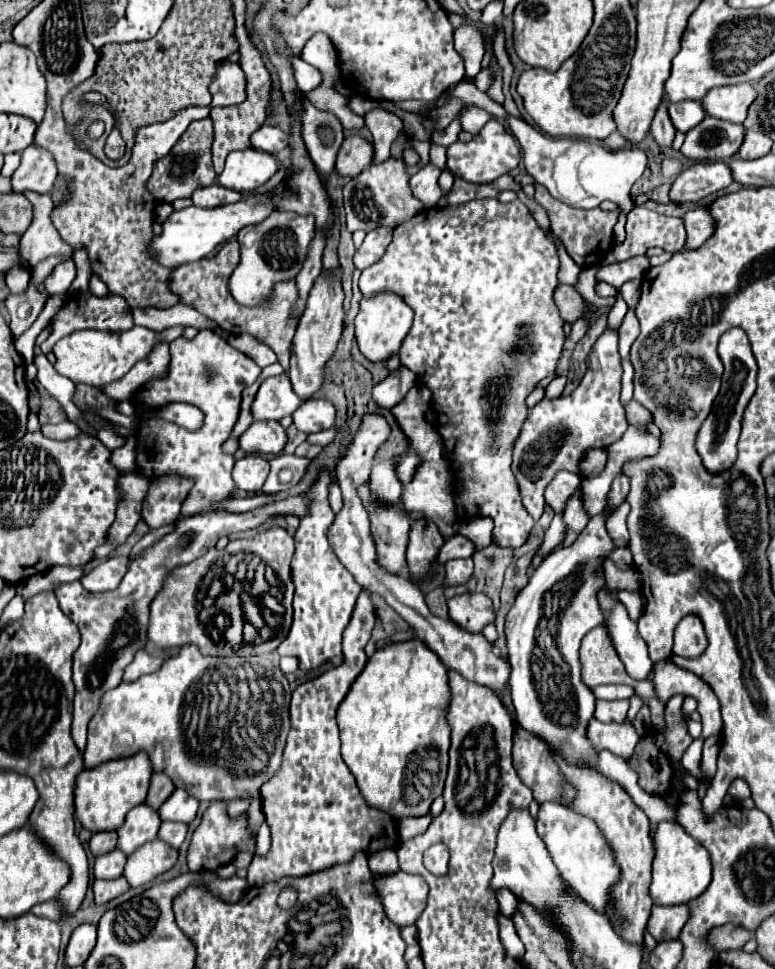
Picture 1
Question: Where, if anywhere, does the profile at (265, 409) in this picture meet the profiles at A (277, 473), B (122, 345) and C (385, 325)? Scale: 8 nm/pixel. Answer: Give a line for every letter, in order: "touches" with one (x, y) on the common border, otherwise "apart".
A: apart
B: apart
C: apart

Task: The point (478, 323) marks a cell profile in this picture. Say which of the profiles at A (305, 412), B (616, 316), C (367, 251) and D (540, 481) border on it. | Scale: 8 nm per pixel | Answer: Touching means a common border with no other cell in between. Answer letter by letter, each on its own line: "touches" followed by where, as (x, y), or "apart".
A: apart
B: apart
C: touches (383, 254)
D: touches (518, 485)

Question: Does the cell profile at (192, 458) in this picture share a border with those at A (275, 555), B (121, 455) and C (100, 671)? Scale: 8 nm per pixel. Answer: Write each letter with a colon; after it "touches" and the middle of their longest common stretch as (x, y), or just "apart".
A: apart
B: touches (134, 451)
C: touches (199, 513)

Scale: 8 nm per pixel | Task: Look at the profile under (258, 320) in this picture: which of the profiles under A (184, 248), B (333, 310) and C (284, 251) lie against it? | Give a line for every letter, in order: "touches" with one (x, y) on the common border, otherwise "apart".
A: touches (207, 256)
B: touches (291, 346)
C: touches (248, 305)

